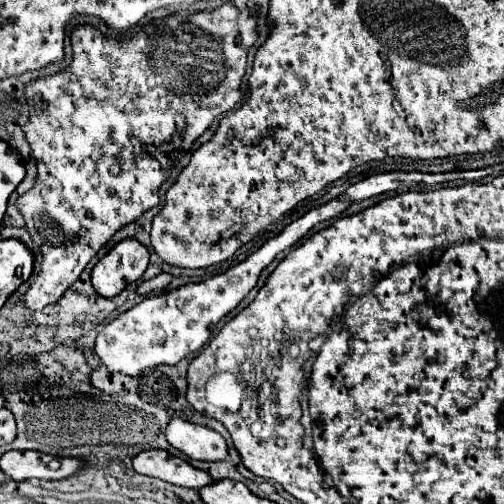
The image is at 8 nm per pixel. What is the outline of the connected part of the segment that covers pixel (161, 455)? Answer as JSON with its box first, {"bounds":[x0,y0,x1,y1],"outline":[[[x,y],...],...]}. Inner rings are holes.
{"bounds":[133,450,211,488],"outline":[[[143,450],[133,456],[133,468],[139,474],[153,476],[165,480],[169,484],[185,486],[185,488],[201,488],[201,484],[209,484],[211,476],[203,470],[193,468],[187,460],[169,454],[167,450]]]}

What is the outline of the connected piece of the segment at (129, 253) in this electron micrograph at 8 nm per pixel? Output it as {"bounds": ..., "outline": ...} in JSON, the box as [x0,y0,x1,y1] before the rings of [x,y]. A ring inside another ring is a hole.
{"bounds":[91,238,149,298],"outline":[[[133,238],[119,242],[107,256],[103,256],[93,272],[91,282],[99,296],[113,298],[127,284],[139,280],[149,264],[149,250]]]}

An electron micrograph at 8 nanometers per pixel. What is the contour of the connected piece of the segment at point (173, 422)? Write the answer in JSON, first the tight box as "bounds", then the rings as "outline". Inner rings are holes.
{"bounds":[165,416,227,460],"outline":[[[173,416],[165,428],[165,438],[187,454],[191,460],[225,460],[227,456],[227,444],[225,438],[207,428],[207,426],[197,426],[181,416]]]}

